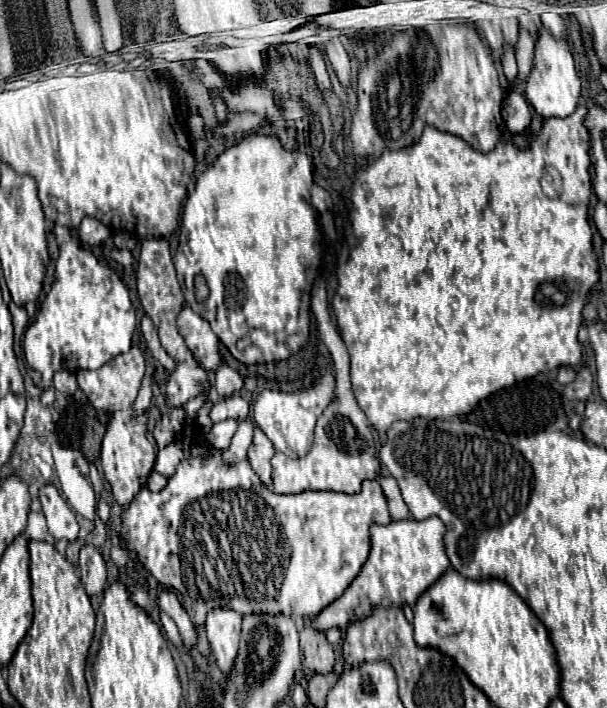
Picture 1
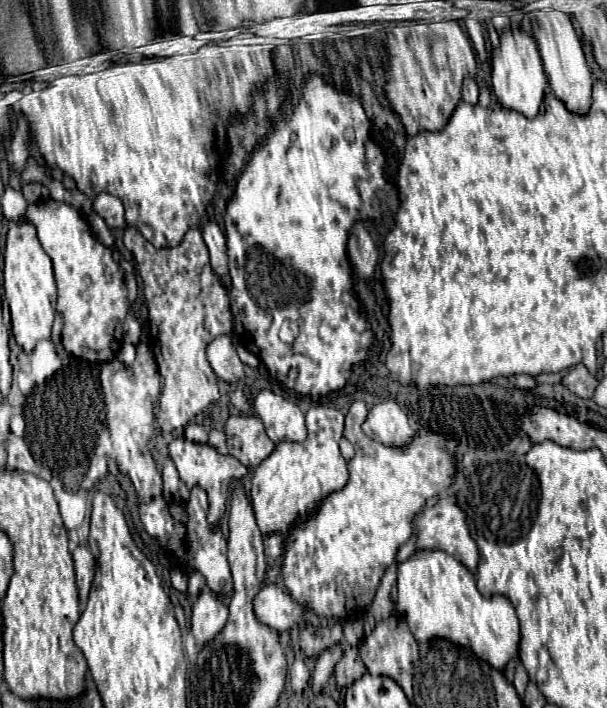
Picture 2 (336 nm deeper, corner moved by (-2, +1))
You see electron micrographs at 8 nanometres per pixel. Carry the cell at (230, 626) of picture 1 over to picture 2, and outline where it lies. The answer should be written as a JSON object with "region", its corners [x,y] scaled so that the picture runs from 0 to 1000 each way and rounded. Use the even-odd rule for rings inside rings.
{"region":[[[334,829],[318,852],[315,866],[315,894],[321,900],[321,911],[334,914],[341,905],[348,905],[367,888],[374,871],[377,860],[367,855],[367,849]]]}

